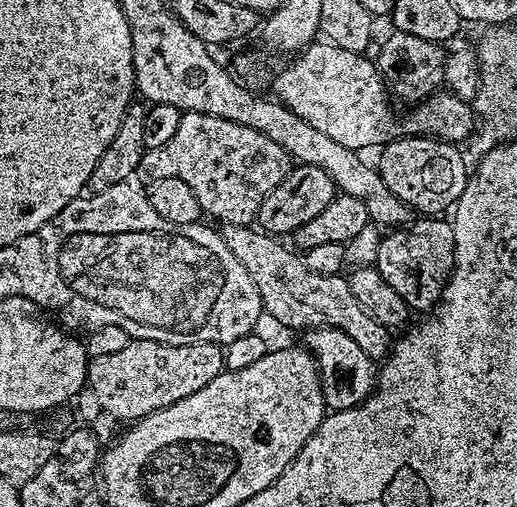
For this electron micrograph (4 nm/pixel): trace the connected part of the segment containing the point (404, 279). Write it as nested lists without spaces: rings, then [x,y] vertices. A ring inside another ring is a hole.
[[[422,216],[408,228],[394,228],[381,239],[376,268],[411,311],[429,312],[438,304],[442,289],[454,271],[454,227],[442,216]]]

